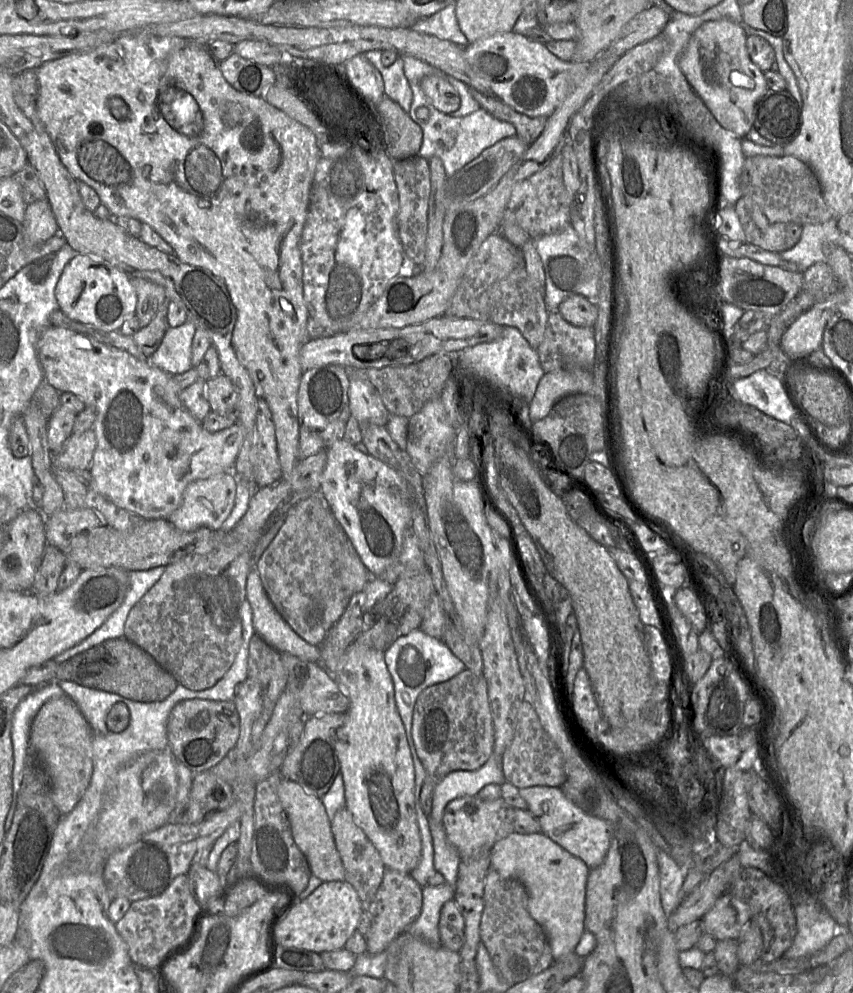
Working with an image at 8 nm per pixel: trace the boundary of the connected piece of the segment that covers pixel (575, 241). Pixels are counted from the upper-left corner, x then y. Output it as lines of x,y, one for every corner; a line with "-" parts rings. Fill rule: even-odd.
571,225
536,238
535,246
545,274
544,301
548,314
558,312
560,304
569,296
581,295
587,299
594,299
598,295
601,260
596,248
589,249

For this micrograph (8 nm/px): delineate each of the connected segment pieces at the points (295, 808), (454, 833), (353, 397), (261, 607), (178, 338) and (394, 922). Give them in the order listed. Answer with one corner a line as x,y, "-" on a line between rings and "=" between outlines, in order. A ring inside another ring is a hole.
286,778
278,786
278,796
290,821
294,841
304,854
312,874
323,882
344,881
345,869
335,845
332,822
321,799
299,783
=
477,795
450,801
444,811
443,825
449,841
456,847
460,860
490,853
494,844
514,832
512,809
501,797
484,800
=
350,377
348,396
351,415
359,424
386,426
390,414
377,390
368,381
=
253,568
247,577
246,598
252,608
256,634
281,653
319,662
319,647
302,639
284,620
269,599
259,574
=
190,320
178,327
169,327
158,349
150,356
150,363
171,375
189,371
195,329
=
386,869
373,901
368,904
371,928
365,937
367,953
379,954
386,951
388,946
416,920
422,909
422,891
423,887
413,879
410,873

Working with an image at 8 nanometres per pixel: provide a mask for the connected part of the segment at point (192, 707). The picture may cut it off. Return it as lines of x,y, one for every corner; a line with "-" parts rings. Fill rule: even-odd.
188,699
177,703
167,721
168,749
191,772
209,771
233,750
240,734
234,701

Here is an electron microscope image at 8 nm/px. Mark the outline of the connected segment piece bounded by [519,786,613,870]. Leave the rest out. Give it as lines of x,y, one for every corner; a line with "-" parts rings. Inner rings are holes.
531,786
519,789
527,810
539,821
541,833
570,854
580,858
591,870
604,860
612,841
613,826
603,819
586,814
562,792
560,787

